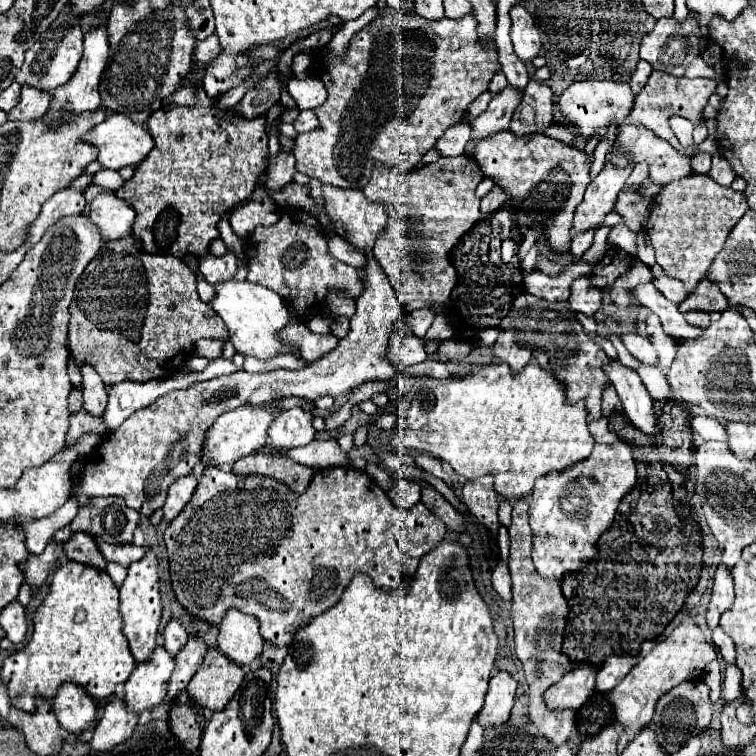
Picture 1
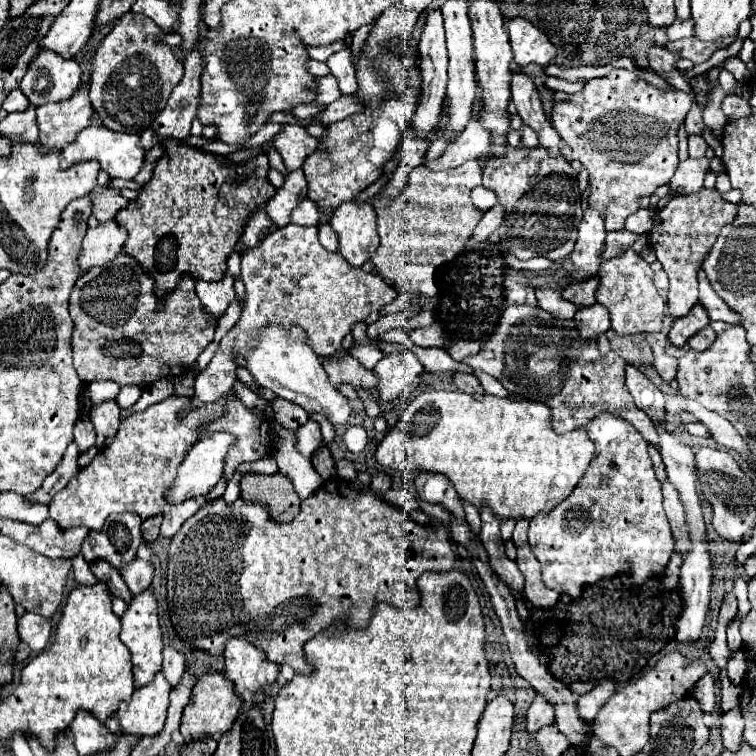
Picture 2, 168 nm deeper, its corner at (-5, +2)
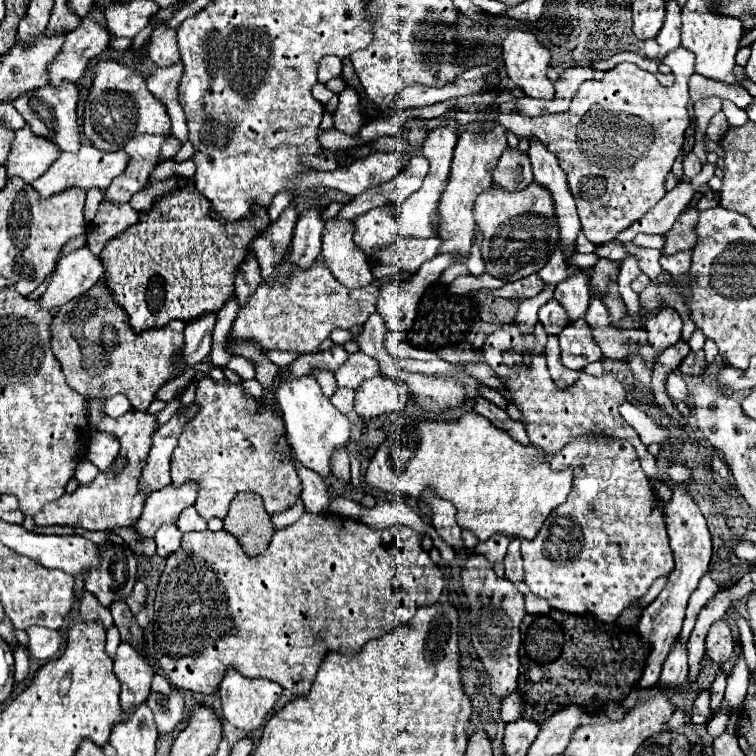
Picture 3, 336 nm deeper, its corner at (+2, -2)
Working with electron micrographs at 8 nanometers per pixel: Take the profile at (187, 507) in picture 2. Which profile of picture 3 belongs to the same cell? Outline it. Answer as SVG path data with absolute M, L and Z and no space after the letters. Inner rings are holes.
M176 522L164 524L164 526L158 528L154 540L156 540L156 546L158 546L158 554L166 558L170 552L174 552L180 546L182 532L180 532L180 528L178 528Z

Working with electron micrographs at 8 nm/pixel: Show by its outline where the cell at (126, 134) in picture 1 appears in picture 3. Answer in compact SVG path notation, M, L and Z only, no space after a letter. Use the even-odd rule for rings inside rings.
M82 140L78 152L62 152L62 156L52 164L52 168L48 168L48 172L44 172L44 176L40 176L40 180L34 180L34 188L40 192L42 198L48 198L56 192L62 192L64 188L72 188L72 186L78 186L78 188L84 188L84 190L90 190L90 188L108 188L108 184L120 176L126 166L130 162L130 156L124 152L124 150L116 150L116 152L104 152L100 148L94 148L94 144L90 144L88 140Z

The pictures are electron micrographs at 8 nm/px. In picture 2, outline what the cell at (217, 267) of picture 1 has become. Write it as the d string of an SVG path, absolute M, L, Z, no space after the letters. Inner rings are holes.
M231 274L223 276L223 280L219 282L197 282L197 296L203 302L203 312L207 312L207 316L215 316L215 320L219 320L225 310L229 308L229 304L235 300L235 288L233 288L233 278Z

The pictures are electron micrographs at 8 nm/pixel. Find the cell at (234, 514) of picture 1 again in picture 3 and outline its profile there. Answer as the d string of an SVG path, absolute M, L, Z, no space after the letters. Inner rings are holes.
M306 512L294 524L277 531L272 536L272 542L266 548L266 552L262 552L258 556L250 556L240 546L238 538L226 530L186 532L182 536L180 548L166 558L166 568L160 576L160 584L156 590L154 610L156 610L156 626L158 626L158 632L156 632L158 648L154 648L156 650L154 656L160 660L160 668L168 674L168 680L176 688L202 692L202 694L214 694L218 690L222 676L224 676L224 670L228 666L234 666L246 678L268 678L268 680L278 682L282 688L288 688L290 692L294 692L294 696L300 696L300 694L308 694L308 690L316 678L318 666L322 664L326 652L330 652L330 650L338 650L344 654L358 652L368 640L390 632L392 628L396 628L396 624L408 622L420 606L438 602L442 588L444 588L444 574L442 574L440 566L436 566L432 562L430 554L426 550L422 550L420 534L410 530L408 526L392 526L392 528L378 530L374 526L368 526L368 524L352 520L352 518L344 520L340 514L332 514L332 512L310 514L310 512Z

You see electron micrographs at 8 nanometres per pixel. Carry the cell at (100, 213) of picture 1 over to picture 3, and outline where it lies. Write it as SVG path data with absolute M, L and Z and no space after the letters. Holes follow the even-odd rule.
M78 248L68 256L60 258L58 270L50 280L48 290L40 298L40 306L48 310L58 310L68 300L88 292L96 280L104 276L104 264L98 256L90 252L90 248Z

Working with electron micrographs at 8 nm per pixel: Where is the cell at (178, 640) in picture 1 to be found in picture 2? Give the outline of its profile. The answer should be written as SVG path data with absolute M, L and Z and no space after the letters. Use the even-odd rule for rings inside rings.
M171 644L163 648L163 674L171 688L177 688L181 676L185 672L185 658L181 652L177 652Z

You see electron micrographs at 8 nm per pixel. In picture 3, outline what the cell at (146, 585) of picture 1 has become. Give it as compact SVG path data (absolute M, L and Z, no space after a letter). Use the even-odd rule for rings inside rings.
M120 642L114 656L114 674L122 684L120 706L124 712L136 704L142 704L148 698L154 670L148 658L132 644Z

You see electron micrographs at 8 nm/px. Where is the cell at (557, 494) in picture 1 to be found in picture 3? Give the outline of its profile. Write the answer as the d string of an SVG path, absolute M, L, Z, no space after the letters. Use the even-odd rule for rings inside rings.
M604 432L572 438L552 456L550 464L553 470L572 466L574 484L566 502L548 516L536 538L522 540L526 586L532 594L546 598L556 610L572 614L592 612L600 622L610 624L622 614L622 610L642 598L658 576L664 576L674 568L664 516L660 516L660 500L654 496L652 484L640 468L640 460L632 444L628 444L628 440L606 436Z

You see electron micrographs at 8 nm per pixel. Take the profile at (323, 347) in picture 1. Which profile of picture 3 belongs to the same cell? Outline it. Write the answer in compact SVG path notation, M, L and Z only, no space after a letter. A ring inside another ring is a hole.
M444 252L444 254L436 256L434 260L430 260L428 264L422 264L422 268L420 268L416 274L412 274L408 280L392 280L392 282L388 282L388 284L382 284L382 286L380 286L380 298L378 298L376 308L378 308L378 312L382 314L386 326L388 326L392 332L402 332L402 334L406 336L406 334L412 330L414 322L416 322L416 316L418 316L418 302L420 302L424 290L426 290L434 280L438 280L440 274L442 274L450 264L454 264L454 262L458 262L458 260L460 260L460 254L456 254L456 252Z

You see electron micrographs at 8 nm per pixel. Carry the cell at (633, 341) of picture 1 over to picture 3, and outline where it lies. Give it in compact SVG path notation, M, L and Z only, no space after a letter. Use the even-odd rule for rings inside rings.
M670 372L670 374L668 374L666 392L668 392L674 400L688 402L688 384L684 382L684 378L682 378L678 372Z

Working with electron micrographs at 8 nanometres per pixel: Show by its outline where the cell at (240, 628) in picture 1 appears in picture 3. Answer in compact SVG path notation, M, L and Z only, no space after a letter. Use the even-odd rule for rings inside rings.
M228 668L222 682L220 682L220 696L222 696L222 716L234 724L236 728L244 730L246 734L250 734L252 730L256 730L272 712L278 696L280 696L282 688L276 682L270 680L254 680L254 678L244 678L238 670Z

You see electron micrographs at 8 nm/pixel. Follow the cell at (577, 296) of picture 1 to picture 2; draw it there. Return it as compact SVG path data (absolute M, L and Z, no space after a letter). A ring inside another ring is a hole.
M601 304L581 308L573 320L575 320L575 328L579 330L579 338L583 342L597 340L599 334L605 334L609 330L609 312Z

